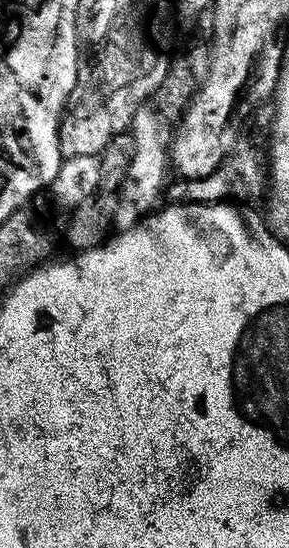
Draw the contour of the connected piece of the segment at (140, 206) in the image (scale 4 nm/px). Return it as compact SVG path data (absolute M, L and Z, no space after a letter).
M144 102L132 118L130 131L137 142L137 151L133 154L129 174L125 174L125 182L117 190L118 202L114 221L116 229L134 228L140 220L160 207L159 199L167 188L167 168L169 172L172 167L173 124L171 128L172 121L166 115L164 116L157 109L150 108L150 103Z

